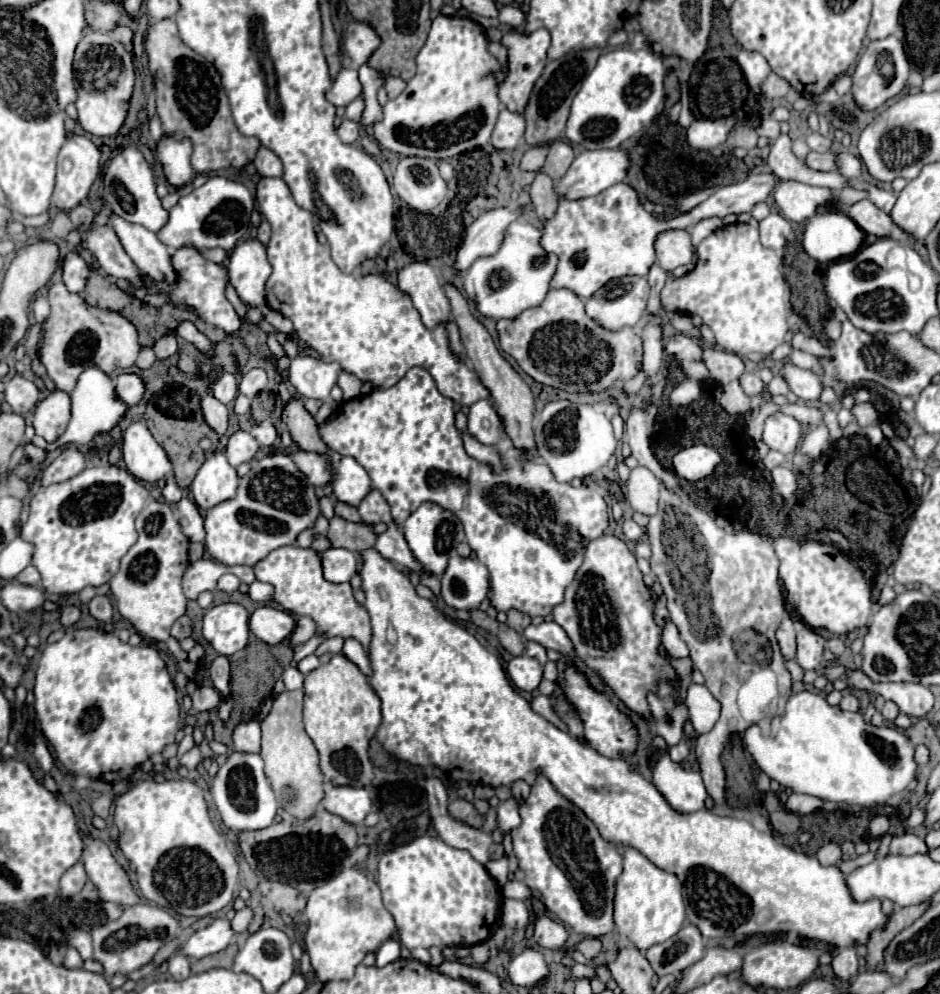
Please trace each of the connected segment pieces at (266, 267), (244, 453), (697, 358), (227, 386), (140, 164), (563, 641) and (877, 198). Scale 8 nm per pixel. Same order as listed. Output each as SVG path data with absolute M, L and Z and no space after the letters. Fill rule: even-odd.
M246 240L230 254L230 284L236 288L240 300L250 306L266 306L266 280L272 266L266 258L266 248L258 240Z
M240 430L230 436L228 446L226 446L226 458L234 468L238 468L240 464L252 460L258 450L260 450L260 444L256 442L256 438L252 434Z
M682 334L674 336L668 340L664 352L668 356L674 356L680 364L682 364L682 370L688 378L692 380L708 380L708 370L704 366L704 360L702 360L702 348L700 348L700 342L698 340L692 340L692 338L686 338Z
M228 372L222 374L222 378L214 384L212 394L214 394L220 402L230 404L230 402L238 396L238 380L236 380L236 376L234 376L234 374L228 374Z
M136 126L134 130L130 130L128 144L108 162L102 176L102 196L112 206L112 210L124 220L146 226L152 232L158 232L166 224L168 212L162 208L160 198L156 196L156 182L154 182L152 168L148 166L148 162L144 160L138 148L140 132L142 132L142 126Z
M542 622L542 624L530 624L524 628L524 638L528 642L538 642L544 648L552 648L558 650L560 654L572 654L572 644L566 636L566 632L554 624L554 622Z
M868 186L868 192L870 192L870 200L884 212L890 212L894 202L896 202L896 194L894 192L888 192L888 190L880 190L876 186Z

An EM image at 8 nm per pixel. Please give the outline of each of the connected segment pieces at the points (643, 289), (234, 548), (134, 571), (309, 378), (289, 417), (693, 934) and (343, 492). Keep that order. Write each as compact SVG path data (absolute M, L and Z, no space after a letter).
M622 276L618 280L610 280L610 284L604 284L598 292L594 292L594 296L590 296L584 302L584 308L586 308L586 314L596 324L602 324L610 332L618 332L620 328L626 328L626 326L634 328L640 322L640 318L646 312L648 294L650 294L650 284L644 276Z
M288 454L262 456L250 464L250 472L240 478L236 498L214 506L204 516L206 550L224 566L254 566L272 550L294 542L296 536L310 528L320 516L316 488L308 484Z
M152 500L144 506L140 516L136 518L136 532L138 532L138 540L122 558L118 574L110 580L110 588L112 588L114 598L118 600L118 612L132 622L132 626L138 630L138 634L144 634L146 638L158 640L158 642L168 640L174 620L178 620L186 612L186 596L182 592L182 576L190 562L188 560L190 540L180 532L180 524L178 524L178 518L176 518L172 506L166 502L158 502L158 500Z
M298 354L290 362L290 384L304 398L326 400L338 380L340 364Z
M292 396L282 410L282 422L290 430L294 442L298 444L300 450L308 452L326 452L326 444L320 440L318 434L318 424L314 422L312 414L306 412L304 402L296 396Z
M686 924L670 940L646 950L646 958L658 976L680 974L688 966L696 964L702 956L704 938L698 932L698 928L694 928L694 924Z
M344 456L336 464L336 472L338 472L338 476L336 476L334 488L332 488L334 498L342 504L350 504L350 506L358 508L360 502L372 490L368 472L350 456Z

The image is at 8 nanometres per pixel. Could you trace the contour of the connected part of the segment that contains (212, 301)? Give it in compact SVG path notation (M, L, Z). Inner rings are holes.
M178 248L172 252L170 256L174 270L176 270L176 280L174 282L166 282L166 280L148 280L140 286L128 284L128 288L124 290L126 294L146 302L146 296L152 294L164 294L168 298L168 302L172 302L176 308L188 308L194 310L196 316L200 320L204 320L206 324L212 324L216 328L222 328L224 332L236 332L242 326L242 320L238 318L238 314L234 312L232 304L226 298L226 284L228 284L228 272L222 264L210 262L202 256L202 250L198 248Z

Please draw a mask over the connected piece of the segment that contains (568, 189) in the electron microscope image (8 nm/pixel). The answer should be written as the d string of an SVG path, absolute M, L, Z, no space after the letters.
M586 150L574 158L572 166L562 178L554 180L554 192L558 198L566 198L566 200L582 200L586 196L596 196L598 192L622 182L628 164L630 158L626 150Z

